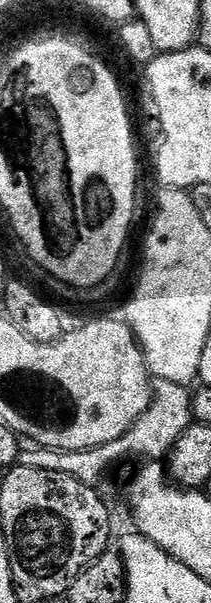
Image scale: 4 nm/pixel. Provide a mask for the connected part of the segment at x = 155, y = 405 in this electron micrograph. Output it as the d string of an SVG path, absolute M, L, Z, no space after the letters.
M165 379L152 381L151 400L142 415L135 420L133 425L120 437L101 447L88 448L85 451L62 452L59 449L40 448L31 446L31 449L20 449L16 463L22 468L53 470L54 472L67 473L84 481L89 485L96 485L97 480L122 459L141 457L151 462L164 459L172 445L192 423L193 413L191 401L193 399L190 389L186 385L168 382Z

